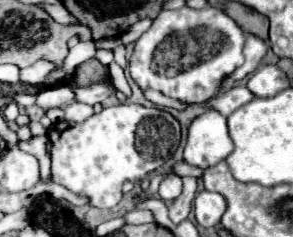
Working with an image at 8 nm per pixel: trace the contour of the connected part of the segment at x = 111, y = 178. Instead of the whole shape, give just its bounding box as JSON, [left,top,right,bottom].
[50,103,180,207]

